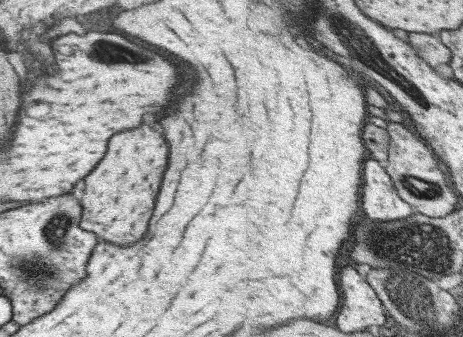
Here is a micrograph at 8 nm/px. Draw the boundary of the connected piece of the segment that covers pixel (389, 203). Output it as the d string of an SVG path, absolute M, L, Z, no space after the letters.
M366 159L364 179L363 210L371 220L399 220L415 212L415 208L401 198L385 163L379 159Z

